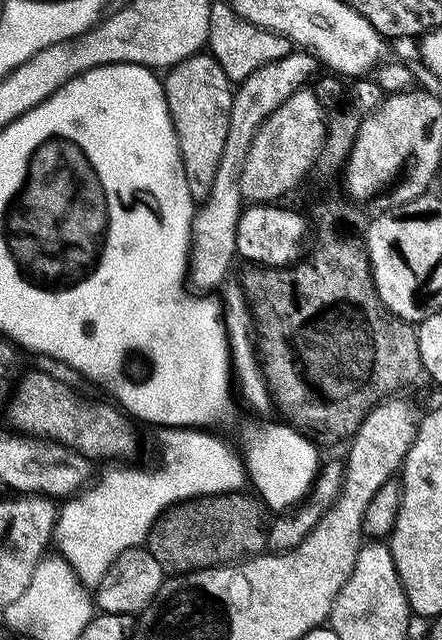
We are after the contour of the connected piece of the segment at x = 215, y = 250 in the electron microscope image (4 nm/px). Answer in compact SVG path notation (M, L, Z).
M293 48L282 60L262 64L258 72L250 72L233 89L230 104L230 128L226 128L226 144L222 147L222 160L214 172L214 184L208 195L199 203L192 219L192 245L188 260L187 281L196 292L212 292L215 286L225 285L232 261L237 261L235 233L238 232L240 212L246 205L244 199L244 169L248 154L253 153L254 136L260 125L273 114L294 92L305 89L317 77L318 59L315 54Z

